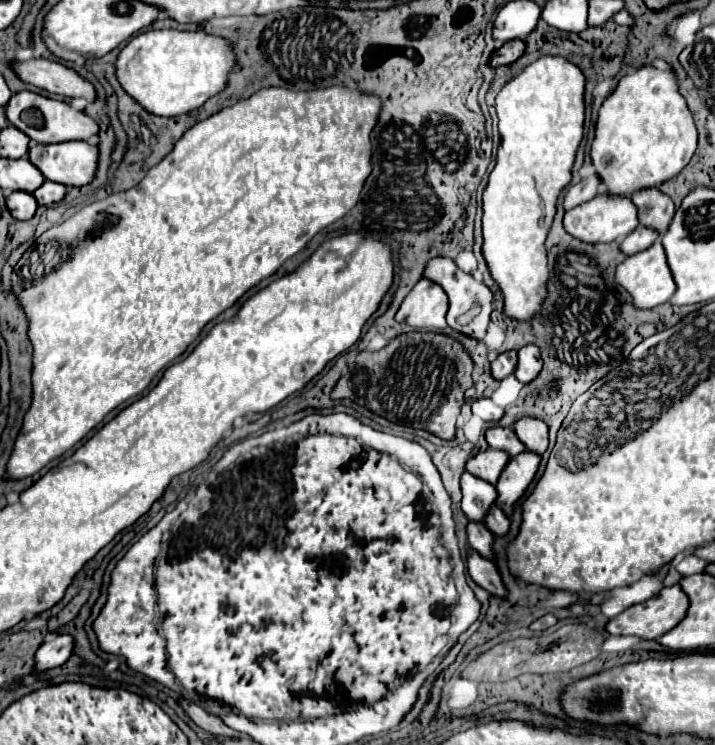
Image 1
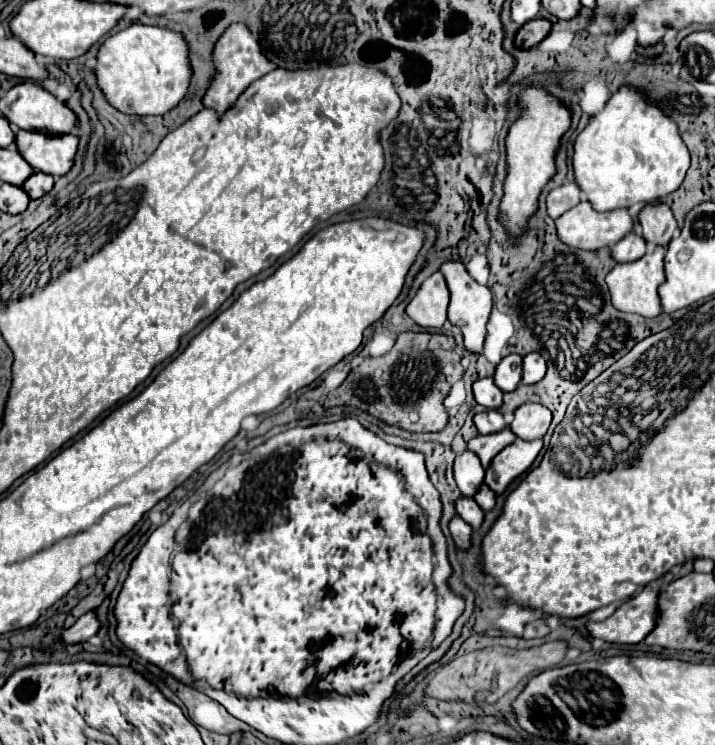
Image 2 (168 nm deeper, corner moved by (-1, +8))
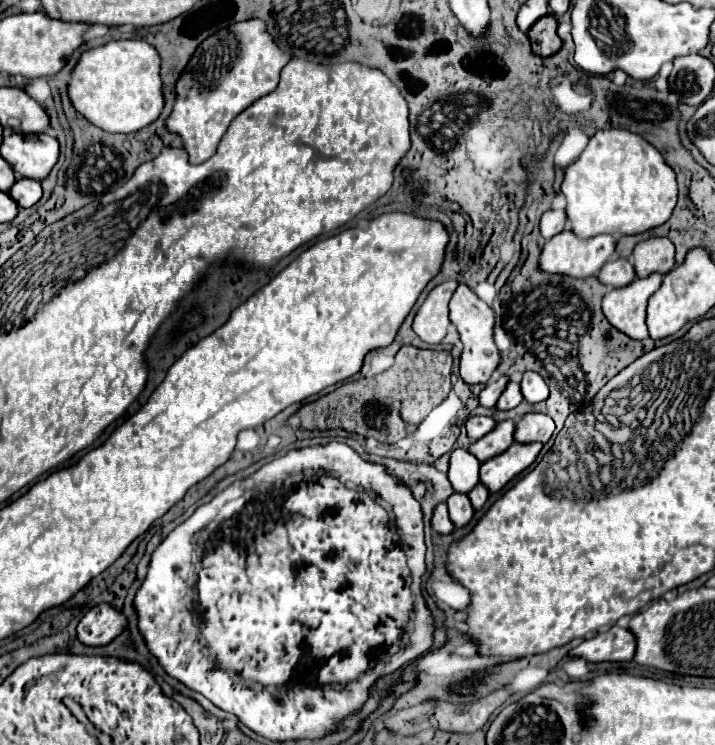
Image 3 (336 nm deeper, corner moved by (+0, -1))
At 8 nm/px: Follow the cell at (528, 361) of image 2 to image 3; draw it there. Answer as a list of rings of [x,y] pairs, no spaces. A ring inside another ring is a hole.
[[[524,372],[522,376],[522,396],[530,402],[542,402],[548,398],[548,386],[538,372]]]

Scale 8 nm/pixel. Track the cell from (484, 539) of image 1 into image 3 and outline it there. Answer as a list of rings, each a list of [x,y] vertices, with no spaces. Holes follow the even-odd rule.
[[[452,494],[448,498],[448,510],[450,510],[450,520],[456,524],[456,528],[464,528],[472,516],[474,516],[474,510],[472,510],[472,504],[468,500],[466,494]]]

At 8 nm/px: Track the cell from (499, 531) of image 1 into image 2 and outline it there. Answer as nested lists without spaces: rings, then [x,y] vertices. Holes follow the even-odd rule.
[[[481,485],[473,499],[477,501],[477,505],[479,505],[483,511],[491,511],[491,509],[495,507],[495,493],[493,493],[487,485]]]

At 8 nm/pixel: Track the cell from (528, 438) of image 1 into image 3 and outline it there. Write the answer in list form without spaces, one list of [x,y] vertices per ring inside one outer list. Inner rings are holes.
[[[524,414],[522,420],[516,424],[514,440],[520,444],[530,444],[530,442],[548,442],[554,432],[554,420],[546,414]]]

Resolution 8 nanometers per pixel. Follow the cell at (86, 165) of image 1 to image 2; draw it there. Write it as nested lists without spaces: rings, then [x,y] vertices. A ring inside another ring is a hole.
[[[19,129],[15,135],[17,151],[23,159],[41,173],[49,175],[65,175],[77,151],[79,139],[75,135],[47,135],[41,131],[23,131]]]

